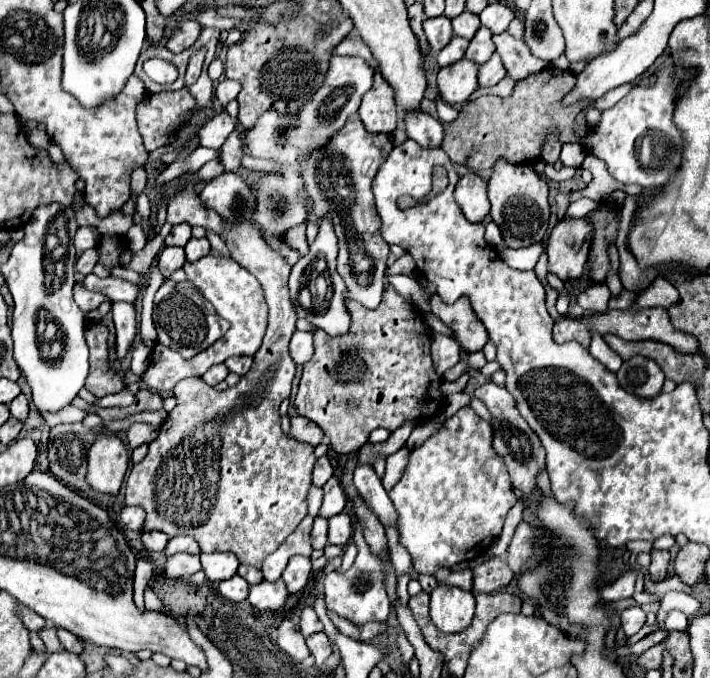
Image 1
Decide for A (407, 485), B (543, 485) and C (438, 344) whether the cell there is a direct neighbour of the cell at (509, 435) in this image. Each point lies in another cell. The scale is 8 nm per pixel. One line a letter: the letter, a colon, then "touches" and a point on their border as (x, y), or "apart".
A: touches (500, 456)
B: touches (537, 475)
C: apart

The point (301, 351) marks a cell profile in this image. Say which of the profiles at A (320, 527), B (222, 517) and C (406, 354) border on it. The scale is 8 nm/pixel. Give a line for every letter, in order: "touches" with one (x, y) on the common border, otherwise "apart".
A: apart
B: touches (289, 349)
C: touches (313, 351)

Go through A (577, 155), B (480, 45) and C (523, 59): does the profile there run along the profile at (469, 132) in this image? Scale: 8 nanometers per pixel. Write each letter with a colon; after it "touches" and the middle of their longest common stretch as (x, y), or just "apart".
A: touches (571, 142)
B: apart
C: touches (533, 74)

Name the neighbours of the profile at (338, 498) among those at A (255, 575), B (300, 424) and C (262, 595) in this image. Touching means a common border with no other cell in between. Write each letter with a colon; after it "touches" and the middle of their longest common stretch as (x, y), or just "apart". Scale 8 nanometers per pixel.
A: apart
B: apart
C: apart

